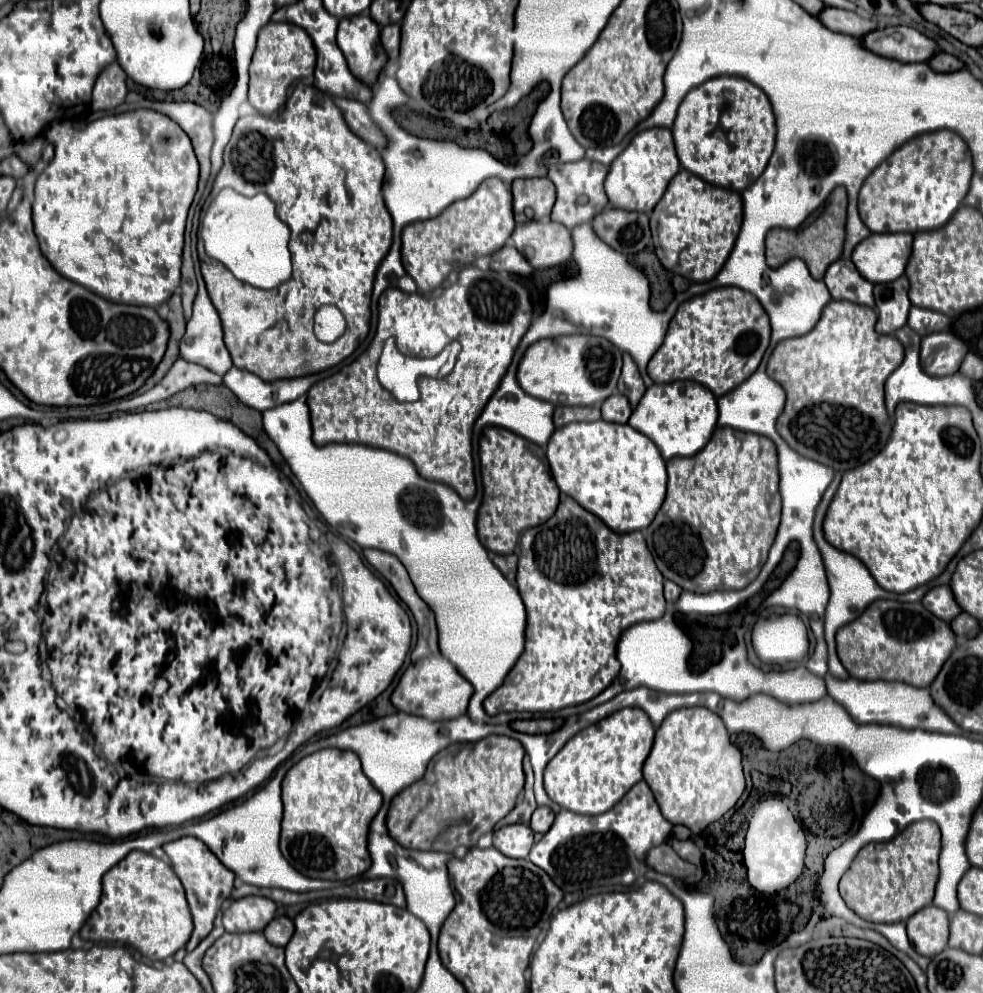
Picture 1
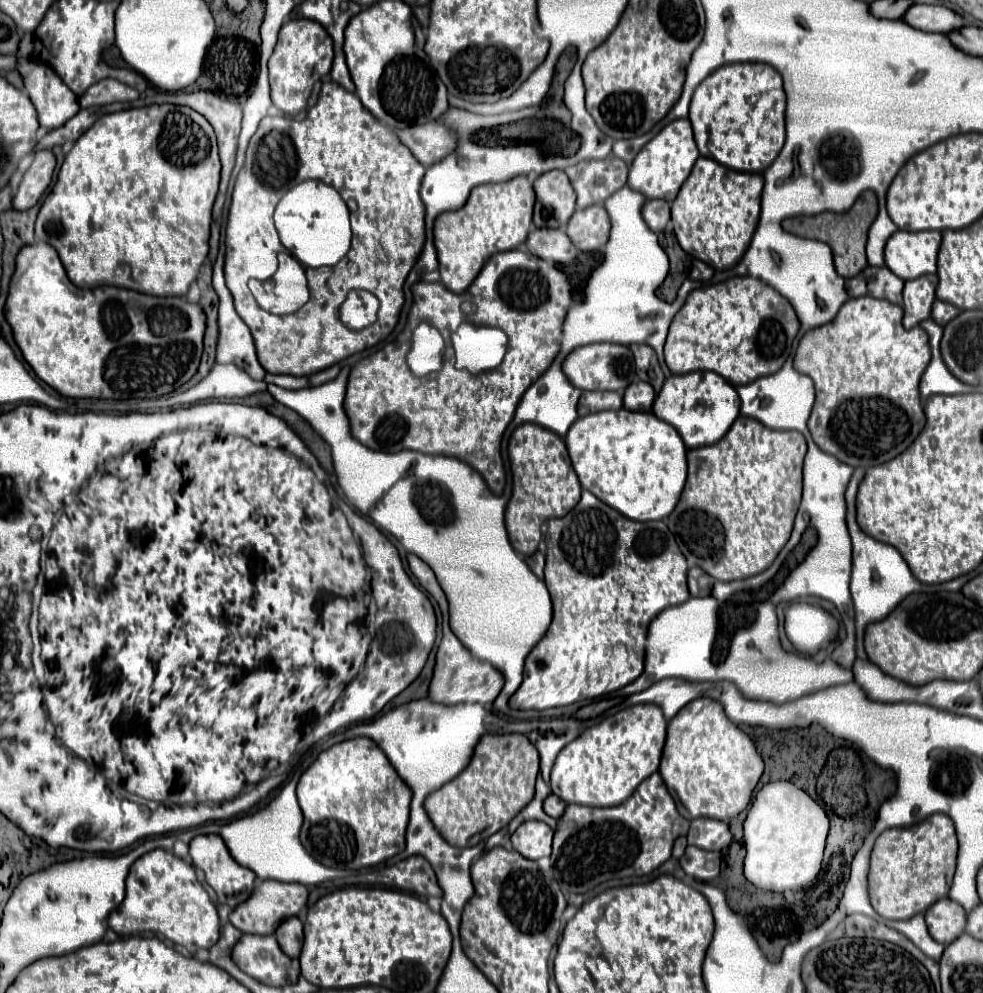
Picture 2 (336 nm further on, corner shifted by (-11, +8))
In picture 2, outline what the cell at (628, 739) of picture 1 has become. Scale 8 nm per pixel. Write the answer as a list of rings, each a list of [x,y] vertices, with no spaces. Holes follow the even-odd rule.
[[[636,704],[636,706],[630,706],[630,708],[624,708],[620,710],[616,716],[608,716],[604,718],[602,722],[586,728],[576,740],[572,740],[568,746],[564,746],[564,750],[558,754],[556,762],[554,762],[554,768],[552,768],[552,780],[550,780],[550,786],[552,786],[552,792],[562,798],[564,802],[574,802],[574,804],[584,804],[584,806],[616,806],[616,804],[622,804],[628,796],[632,796],[632,792],[640,786],[642,780],[646,780],[650,774],[654,774],[660,766],[660,756],[662,756],[662,748],[664,748],[664,740],[666,740],[666,718],[662,714],[660,708],[652,706],[652,704]]]

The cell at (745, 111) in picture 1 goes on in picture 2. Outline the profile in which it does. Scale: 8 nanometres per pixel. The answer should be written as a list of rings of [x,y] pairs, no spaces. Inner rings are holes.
[[[726,64],[710,74],[696,90],[690,102],[690,122],[694,138],[702,156],[720,162],[722,166],[738,172],[764,172],[780,154],[786,138],[784,130],[786,94],[780,74],[768,64]]]

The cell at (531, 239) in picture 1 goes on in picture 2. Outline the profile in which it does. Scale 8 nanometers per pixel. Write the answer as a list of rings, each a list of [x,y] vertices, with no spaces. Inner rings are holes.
[[[602,204],[576,210],[566,224],[566,234],[582,252],[594,252],[608,242],[610,220]]]

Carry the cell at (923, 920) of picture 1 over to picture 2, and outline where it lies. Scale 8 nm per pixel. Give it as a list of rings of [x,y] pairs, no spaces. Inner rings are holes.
[[[942,898],[926,910],[926,926],[936,942],[950,944],[964,932],[966,912],[954,900]]]

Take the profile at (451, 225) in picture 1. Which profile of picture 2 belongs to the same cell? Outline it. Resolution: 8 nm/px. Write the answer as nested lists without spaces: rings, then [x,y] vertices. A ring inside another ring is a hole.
[[[516,176],[516,178],[510,178],[508,182],[500,182],[500,184],[476,186],[470,192],[468,202],[460,210],[444,212],[436,218],[436,222],[434,222],[434,246],[436,246],[436,254],[438,254],[438,272],[440,272],[440,278],[448,290],[464,292],[492,254],[512,250],[526,240],[530,224],[533,223],[533,209],[536,202],[533,183],[526,176]]]

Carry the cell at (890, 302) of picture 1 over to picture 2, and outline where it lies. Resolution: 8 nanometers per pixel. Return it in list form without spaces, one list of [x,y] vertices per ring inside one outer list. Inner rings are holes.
[[[926,274],[926,276],[920,276],[916,280],[908,280],[904,284],[904,294],[902,294],[904,296],[904,300],[902,300],[904,328],[914,328],[922,320],[930,318],[932,302],[936,298],[934,296],[936,284],[938,284],[936,274]]]

